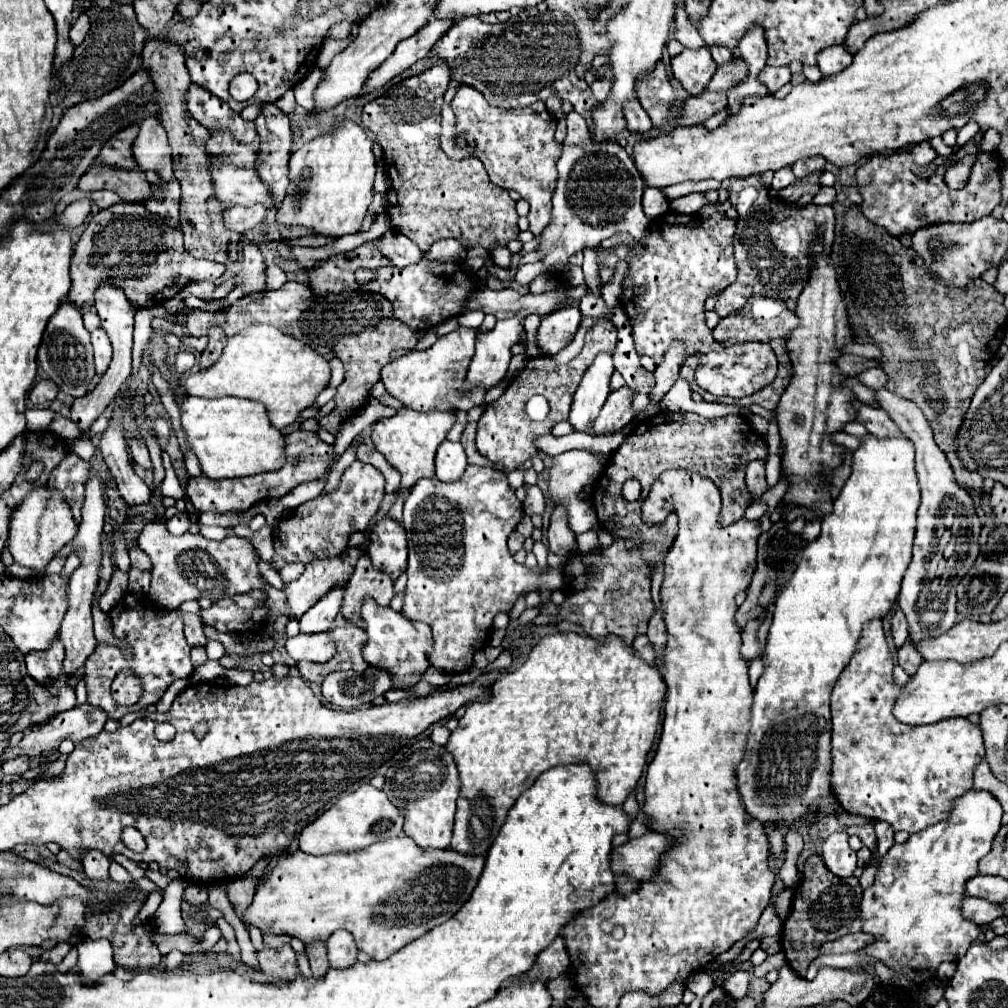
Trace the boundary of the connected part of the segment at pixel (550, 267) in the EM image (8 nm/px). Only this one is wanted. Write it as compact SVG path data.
M571 111L567 115L567 137L563 141L563 155L557 161L557 187L553 193L551 223L537 235L537 253L543 253L543 273L559 273L571 255L585 247L597 247L603 239L627 231L637 241L645 235L651 219L643 213L641 195L645 189L643 177L627 151L615 143L593 143L585 119Z

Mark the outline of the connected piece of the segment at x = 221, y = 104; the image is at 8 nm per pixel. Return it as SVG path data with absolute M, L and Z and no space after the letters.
M191 83L187 95L185 95L187 109L191 117L207 127L209 131L221 131L227 129L239 143L251 143L257 137L255 123L245 121L239 113L235 113L225 101L211 95L207 89Z

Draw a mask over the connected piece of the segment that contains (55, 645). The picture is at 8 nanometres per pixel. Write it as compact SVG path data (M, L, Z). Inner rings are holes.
M55 637L47 651L27 653L25 663L27 663L29 675L39 683L47 683L49 679L55 679L63 669L63 651L65 647L61 639Z

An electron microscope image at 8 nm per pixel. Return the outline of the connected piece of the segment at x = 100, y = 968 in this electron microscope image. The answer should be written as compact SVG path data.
M107 939L81 941L77 947L79 975L87 983L97 983L105 973L111 973L117 965L113 961L113 949Z

